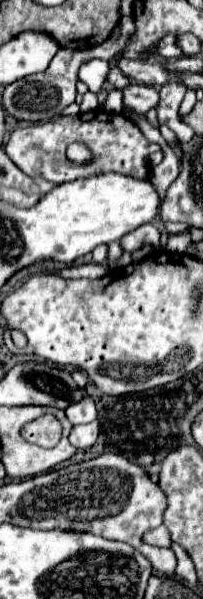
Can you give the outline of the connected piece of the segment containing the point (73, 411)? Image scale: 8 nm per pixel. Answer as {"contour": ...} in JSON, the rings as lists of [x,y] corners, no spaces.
{"contour":[[[89,396],[77,404],[71,404],[65,412],[67,412],[67,418],[71,424],[87,424],[87,422],[93,422],[97,418],[95,402]]]}

